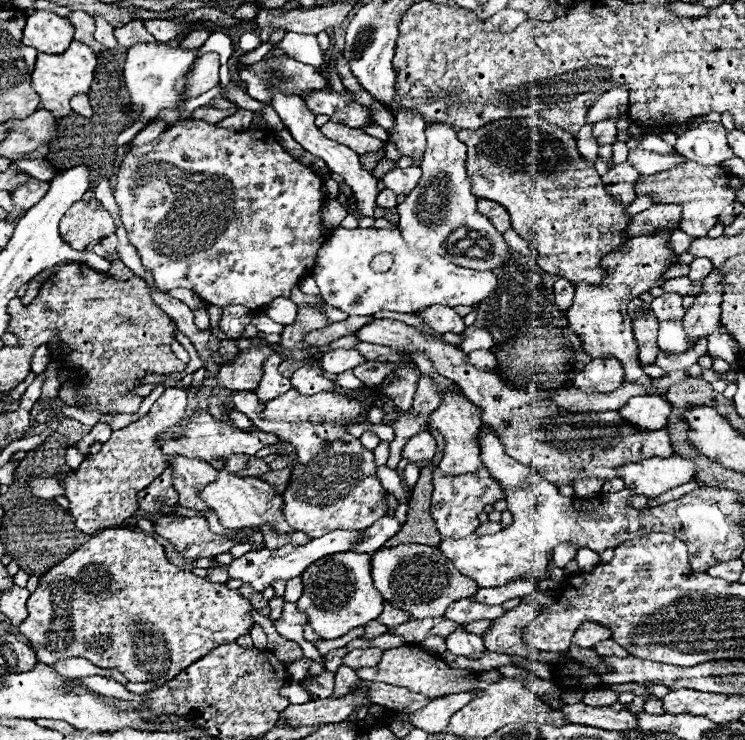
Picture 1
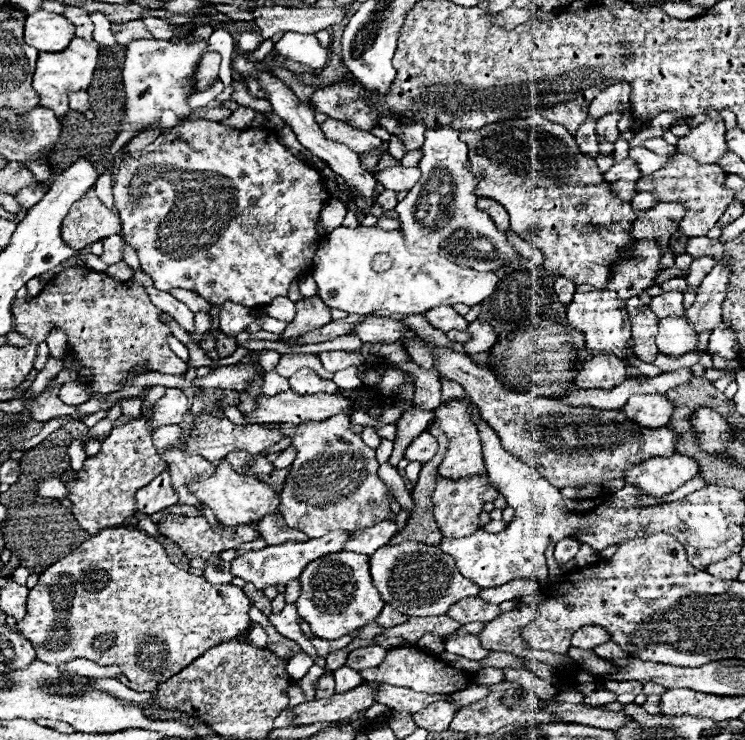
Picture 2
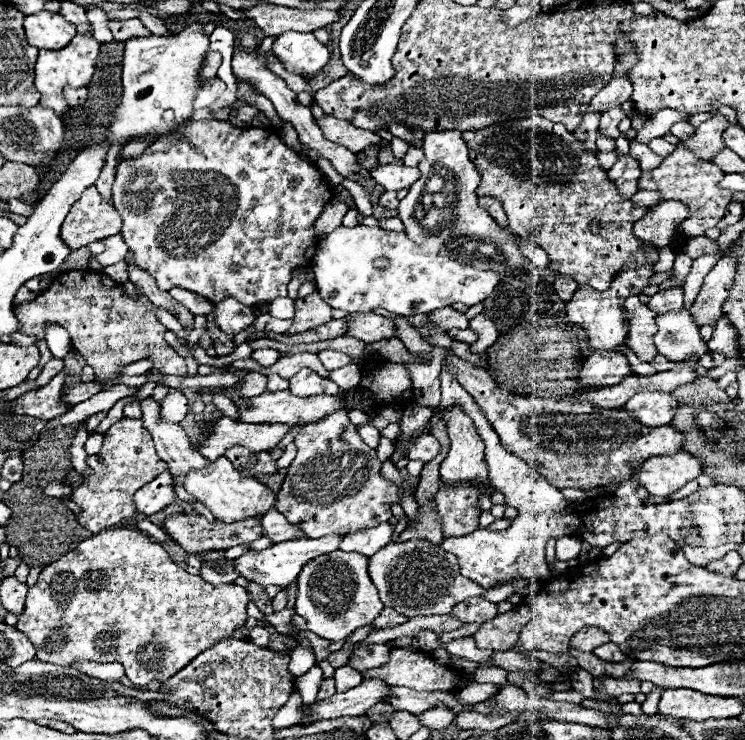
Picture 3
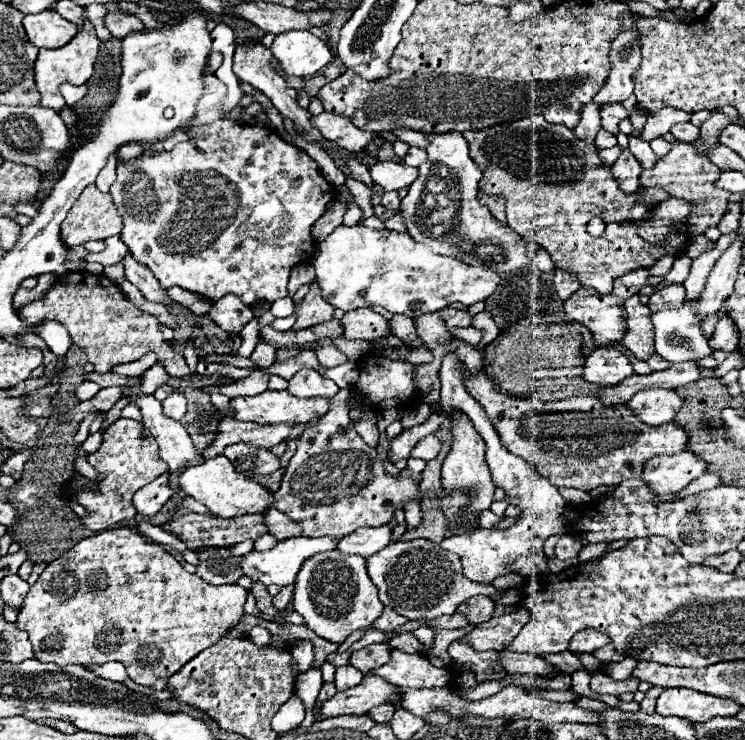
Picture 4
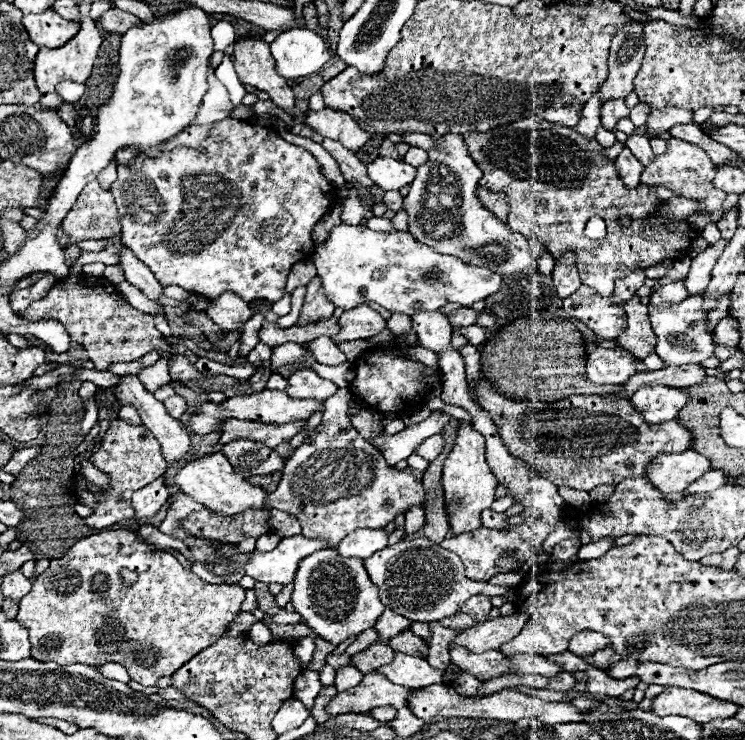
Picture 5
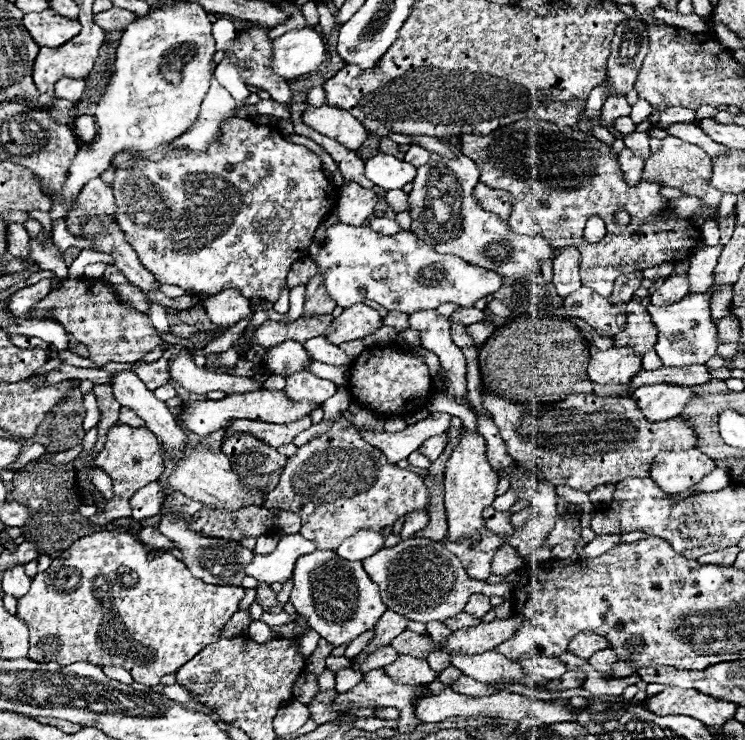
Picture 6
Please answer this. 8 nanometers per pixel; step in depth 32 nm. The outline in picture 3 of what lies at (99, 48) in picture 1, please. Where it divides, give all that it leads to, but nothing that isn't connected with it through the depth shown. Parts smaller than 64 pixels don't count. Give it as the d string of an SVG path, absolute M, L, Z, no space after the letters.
M62 2L62 10L60 10L62 16L66 16L66 20L70 20L72 24L76 24L78 28L86 26L86 32L78 32L78 34L84 34L84 36L90 36L92 34L92 24L88 22L86 18L86 10L74 2Z

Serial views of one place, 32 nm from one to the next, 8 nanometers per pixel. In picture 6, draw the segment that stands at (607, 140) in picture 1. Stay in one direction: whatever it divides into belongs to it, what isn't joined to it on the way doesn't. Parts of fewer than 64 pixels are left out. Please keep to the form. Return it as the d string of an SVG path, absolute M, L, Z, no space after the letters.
M608 96L604 100L604 106L602 106L602 120L604 120L604 126L606 128L612 128L614 122L622 116L628 116L630 114L630 106L626 102L626 96Z

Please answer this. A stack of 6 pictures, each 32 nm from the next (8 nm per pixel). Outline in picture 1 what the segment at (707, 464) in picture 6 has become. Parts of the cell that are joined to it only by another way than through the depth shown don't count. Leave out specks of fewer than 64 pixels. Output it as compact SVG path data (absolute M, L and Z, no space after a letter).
M678 454L670 458L648 458L618 468L618 478L622 478L624 486L646 498L654 498L670 488L686 484L692 476L694 464Z

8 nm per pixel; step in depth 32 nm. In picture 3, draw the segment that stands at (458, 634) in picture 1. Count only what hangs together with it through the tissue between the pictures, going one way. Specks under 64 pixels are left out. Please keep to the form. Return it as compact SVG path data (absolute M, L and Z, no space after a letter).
M464 636L464 638L456 638L456 640L448 642L448 644L446 644L446 650L448 650L452 656L458 656L458 658L462 658L462 660L478 662L480 668L490 666L488 660L490 660L490 656L494 654L494 652L488 652L488 650L480 650L480 648L474 644L472 636Z

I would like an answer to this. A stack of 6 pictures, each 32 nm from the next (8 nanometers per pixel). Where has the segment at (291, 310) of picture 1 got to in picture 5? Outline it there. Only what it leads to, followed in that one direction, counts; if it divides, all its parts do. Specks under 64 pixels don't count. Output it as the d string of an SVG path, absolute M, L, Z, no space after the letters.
M286 294L284 298L280 298L280 300L276 300L276 302L272 304L272 312L274 312L276 316L286 316L290 310L292 310L292 304L290 304L290 294Z

